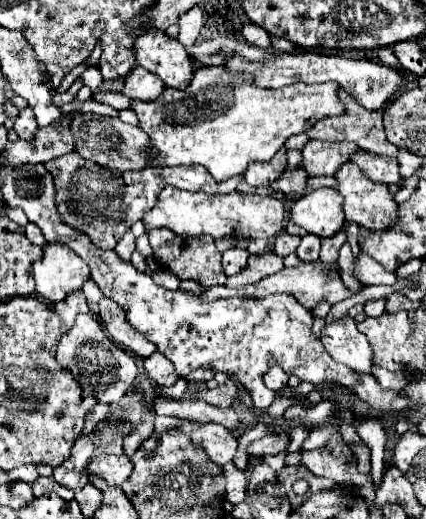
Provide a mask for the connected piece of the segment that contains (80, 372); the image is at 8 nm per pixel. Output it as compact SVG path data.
M92 313L76 317L74 327L58 343L56 361L70 369L86 395L96 397L100 403L118 403L128 393L138 375L136 361L106 337L98 317Z

